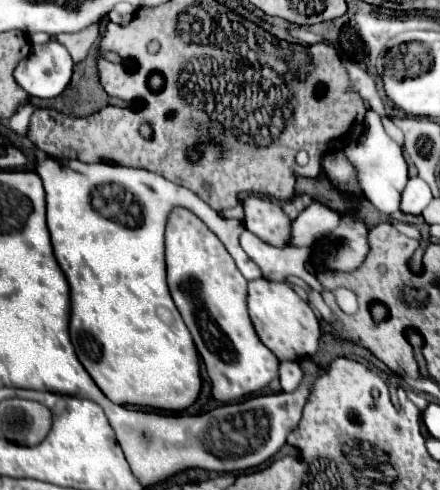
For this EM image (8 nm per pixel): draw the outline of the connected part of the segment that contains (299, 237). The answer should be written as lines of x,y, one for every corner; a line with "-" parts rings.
312,199
312,203
292,221
290,243
292,247
310,247
318,237
334,231
342,215
328,205

